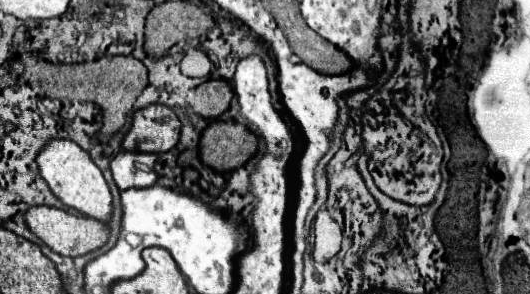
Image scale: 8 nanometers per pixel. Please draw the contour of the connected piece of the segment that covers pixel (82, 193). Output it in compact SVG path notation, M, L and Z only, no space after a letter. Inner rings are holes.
M49 139L39 155L35 157L35 163L39 167L41 177L49 185L55 197L59 197L67 207L77 209L79 213L107 221L111 215L111 193L103 179L101 169L91 161L89 153L85 153L75 141L69 139Z

